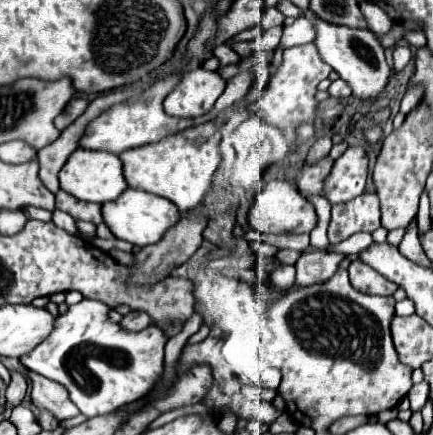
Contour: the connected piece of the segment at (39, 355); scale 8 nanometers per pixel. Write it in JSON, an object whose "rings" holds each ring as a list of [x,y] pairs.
{"rings":[[[83,298],[79,304],[69,306],[67,314],[57,318],[53,332],[19,362],[69,390],[71,402],[87,416],[103,416],[119,410],[149,394],[159,376],[163,374],[163,348],[165,334],[157,326],[141,332],[125,332],[119,324],[109,320],[109,306]]]}

